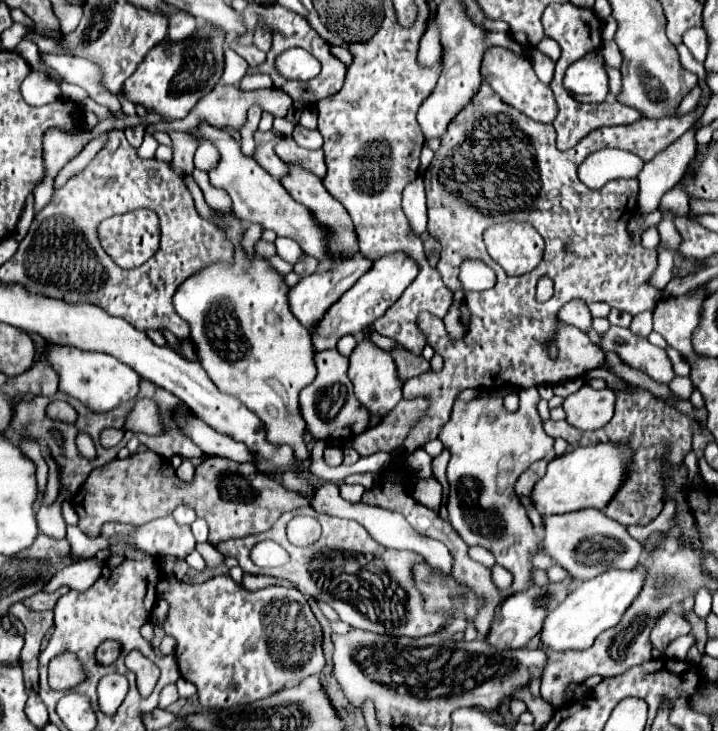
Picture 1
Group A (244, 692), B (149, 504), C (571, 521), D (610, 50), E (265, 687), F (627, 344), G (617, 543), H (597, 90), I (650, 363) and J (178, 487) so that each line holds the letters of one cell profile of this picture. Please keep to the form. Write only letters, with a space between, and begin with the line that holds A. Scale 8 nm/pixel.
A E
B J
C G
D
F I
H

